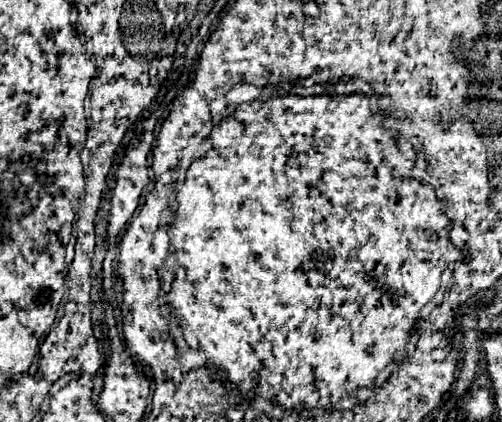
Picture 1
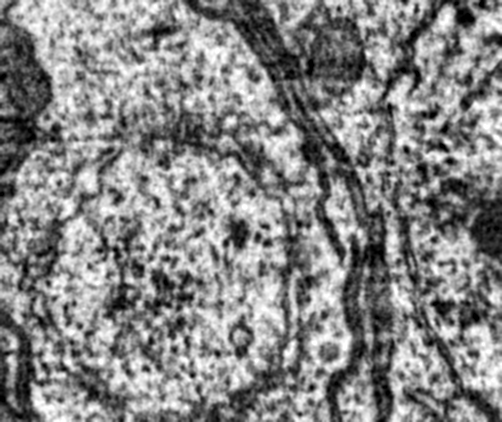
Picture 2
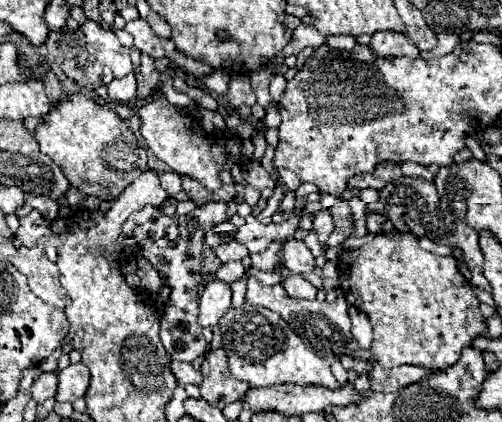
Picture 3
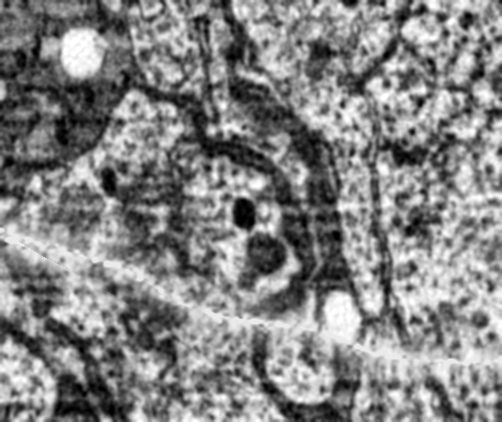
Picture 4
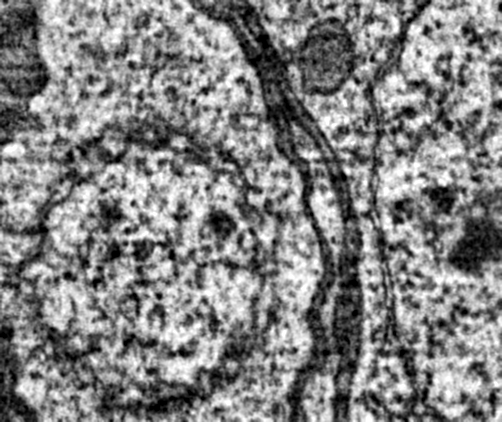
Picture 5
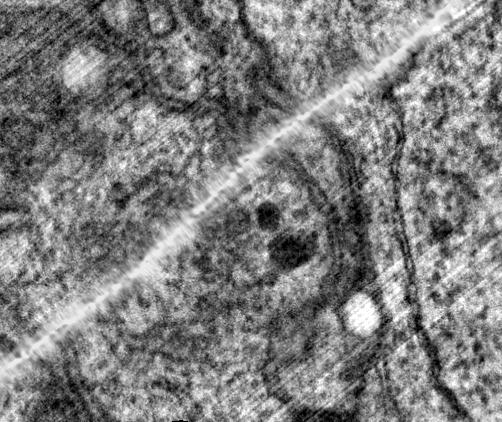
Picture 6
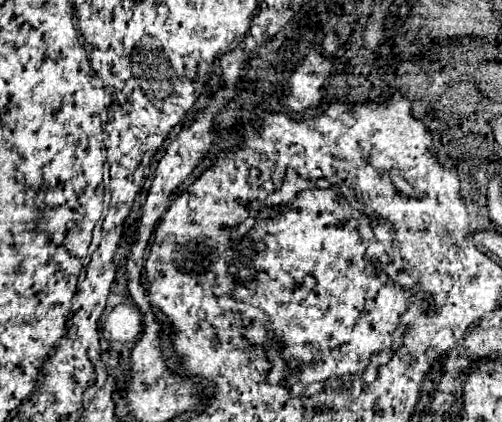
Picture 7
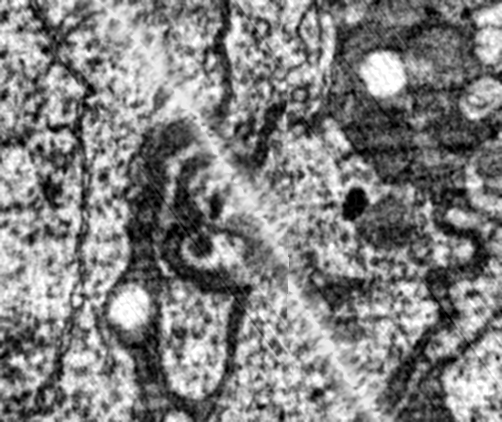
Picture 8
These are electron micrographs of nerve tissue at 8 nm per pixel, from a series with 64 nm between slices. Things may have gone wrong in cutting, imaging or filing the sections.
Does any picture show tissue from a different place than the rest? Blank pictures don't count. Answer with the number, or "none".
3

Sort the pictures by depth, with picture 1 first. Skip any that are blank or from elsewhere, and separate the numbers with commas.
1, 2, 5, 7, 6, 4, 8

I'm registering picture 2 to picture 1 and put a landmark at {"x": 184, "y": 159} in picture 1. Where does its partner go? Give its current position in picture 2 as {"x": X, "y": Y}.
{"x": 296, "y": 188}

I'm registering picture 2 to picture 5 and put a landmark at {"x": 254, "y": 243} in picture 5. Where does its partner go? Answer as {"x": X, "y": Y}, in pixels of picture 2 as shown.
{"x": 268, "y": 248}

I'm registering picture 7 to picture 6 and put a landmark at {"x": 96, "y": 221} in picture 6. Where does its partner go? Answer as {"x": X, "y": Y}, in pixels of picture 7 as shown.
{"x": 391, "y": 239}

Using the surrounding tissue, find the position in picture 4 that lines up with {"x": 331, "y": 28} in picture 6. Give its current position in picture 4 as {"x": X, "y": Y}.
{"x": 309, "y": 10}

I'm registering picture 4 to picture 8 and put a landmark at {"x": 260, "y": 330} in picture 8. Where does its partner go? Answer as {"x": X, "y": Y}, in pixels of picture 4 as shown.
{"x": 224, "y": 343}

